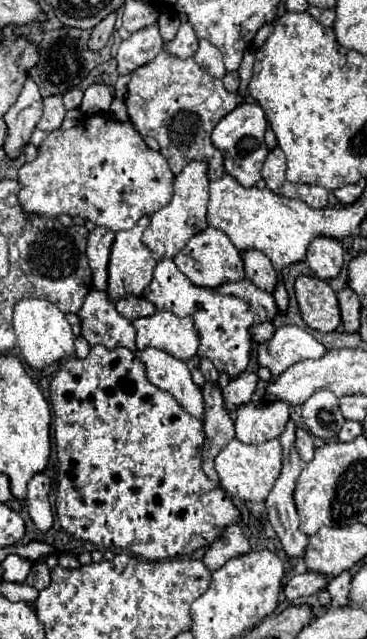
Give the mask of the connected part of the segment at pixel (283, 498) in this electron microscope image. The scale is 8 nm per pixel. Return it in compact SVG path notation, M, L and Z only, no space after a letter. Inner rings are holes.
M288 420L286 430L280 434L280 444L284 448L284 464L282 464L282 472L278 476L278 480L274 482L274 488L270 490L268 498L266 498L266 510L268 510L268 520L272 524L272 528L276 530L284 550L288 556L304 556L304 548L308 544L308 536L300 532L300 518L296 514L296 504L294 504L294 488L296 488L296 478L302 470L302 460L298 456L296 450L296 424L294 420Z

